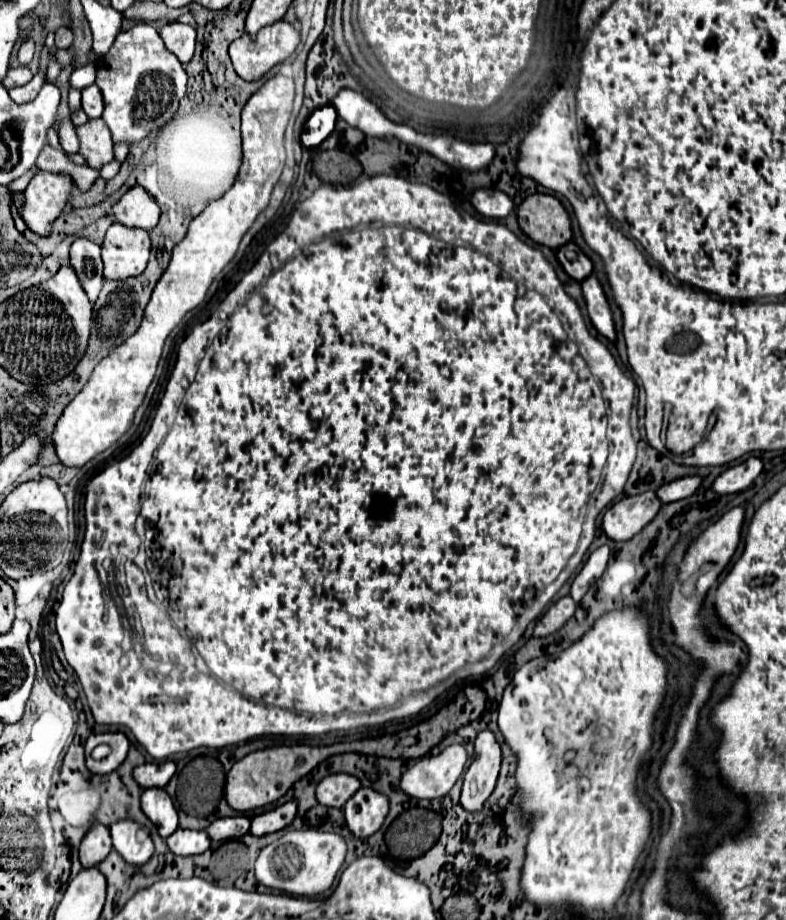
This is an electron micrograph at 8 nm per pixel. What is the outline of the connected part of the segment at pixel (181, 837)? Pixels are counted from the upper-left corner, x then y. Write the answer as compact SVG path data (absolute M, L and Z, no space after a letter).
M178 828L172 836L166 838L166 844L172 854L178 856L196 856L210 848L210 838L202 830L182 830Z

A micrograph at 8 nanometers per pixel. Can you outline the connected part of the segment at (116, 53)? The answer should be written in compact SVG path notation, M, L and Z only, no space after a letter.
M136 24L120 32L108 54L96 62L96 68L96 86L102 90L106 104L102 120L110 128L114 142L134 144L146 138L174 116L180 98L186 94L188 78L180 60L162 44L156 28L150 24Z

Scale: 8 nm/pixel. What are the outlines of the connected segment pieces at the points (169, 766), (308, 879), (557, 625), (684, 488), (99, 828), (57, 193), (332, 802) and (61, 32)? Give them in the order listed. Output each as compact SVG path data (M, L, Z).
M160 762L160 764L144 764L134 768L134 780L142 788L166 788L168 780L174 776L176 764L174 762Z
M318 830L286 832L272 846L264 848L256 858L256 880L266 888L274 888L292 896L316 896L332 886L344 856L346 842L338 834Z
M564 596L560 598L556 604L552 604L548 608L548 612L538 620L538 624L534 626L534 636L548 636L548 634L554 634L556 630L560 630L568 618L572 618L576 610L576 604L570 596Z
M686 476L686 478L678 478L674 482L664 484L662 488L656 490L656 494L658 494L658 498L664 504L670 504L670 502L676 502L676 500L692 496L698 486L700 486L700 478L698 476Z
M96 824L90 828L90 832L84 836L82 844L80 844L80 864L82 868L94 868L98 866L102 860L106 860L106 856L112 850L112 838L106 826Z
M38 172L26 192L20 216L28 230L38 236L48 236L52 224L68 206L72 196L72 178L66 174Z
M330 774L316 788L316 800L328 808L342 808L360 788L360 780L350 774Z
M58 28L56 30L56 46L58 48L70 48L72 46L72 30L70 28Z

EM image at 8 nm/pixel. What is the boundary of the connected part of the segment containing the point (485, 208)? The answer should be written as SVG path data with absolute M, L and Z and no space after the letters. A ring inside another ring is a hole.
M492 188L474 190L470 202L484 218L500 220L500 218L506 218L514 210L514 204L512 204L510 196L506 196L500 190L492 190Z

